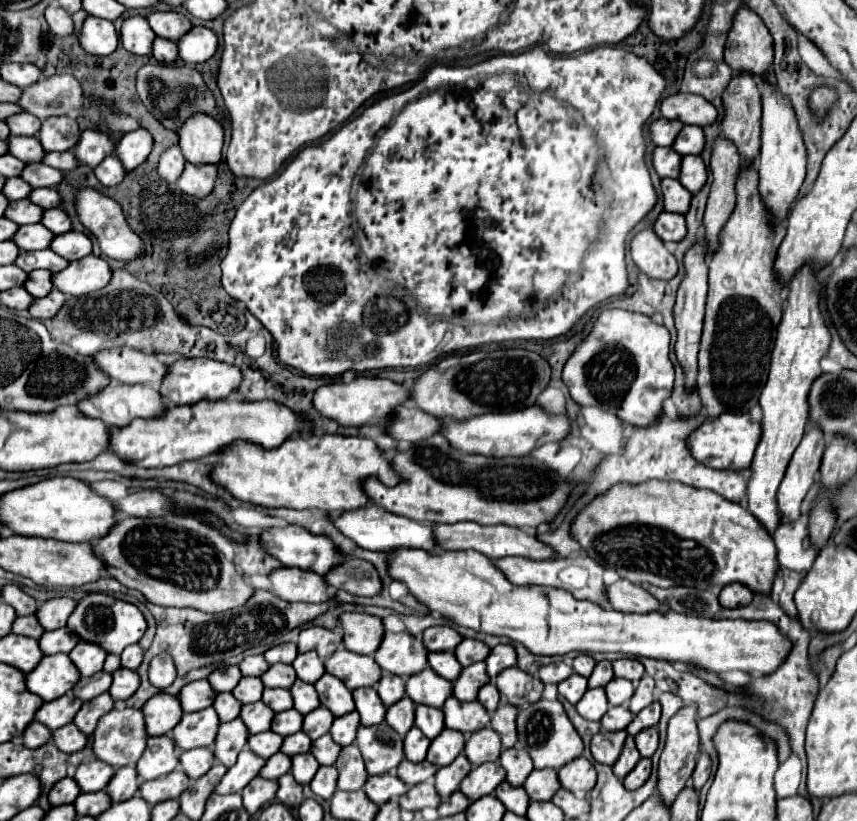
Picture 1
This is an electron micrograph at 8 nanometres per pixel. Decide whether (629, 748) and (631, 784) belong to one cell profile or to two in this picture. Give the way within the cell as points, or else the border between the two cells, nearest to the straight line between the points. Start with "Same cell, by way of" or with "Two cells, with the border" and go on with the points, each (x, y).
Two cells, with the border (623, 781), (624, 778), (636, 767), (636, 764), (638, 764), (638, 762), (642, 758)

